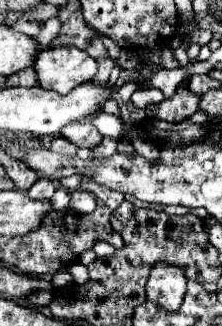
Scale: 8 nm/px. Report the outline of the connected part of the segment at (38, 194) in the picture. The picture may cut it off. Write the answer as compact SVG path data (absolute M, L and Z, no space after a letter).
M39 177L39 179L33 183L33 187L27 191L29 197L41 199L41 201L43 201L43 199L51 199L53 193L55 193L55 183L49 181L47 177Z

